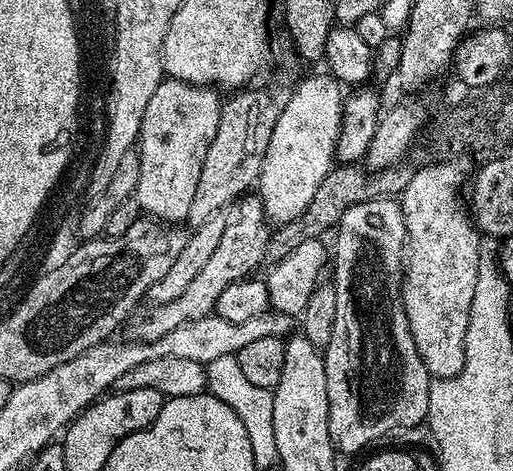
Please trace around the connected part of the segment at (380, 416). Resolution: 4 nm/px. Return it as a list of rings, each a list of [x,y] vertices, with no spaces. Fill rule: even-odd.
[[[379,198],[360,202],[352,206],[340,218],[336,226],[338,237],[332,244],[332,268],[334,264],[334,277],[332,283],[336,290],[336,326],[332,326],[332,338],[326,343],[324,349],[324,359],[326,361],[326,389],[328,390],[328,430],[334,443],[335,449],[342,452],[358,452],[361,448],[369,446],[373,440],[378,440],[381,436],[386,436],[395,429],[401,430],[410,424],[420,423],[426,420],[428,414],[428,394],[430,393],[431,375],[426,369],[424,353],[416,346],[416,342],[410,333],[410,323],[406,307],[402,301],[402,281],[404,279],[404,257],[408,252],[408,221],[402,213],[401,203],[394,198]]]

